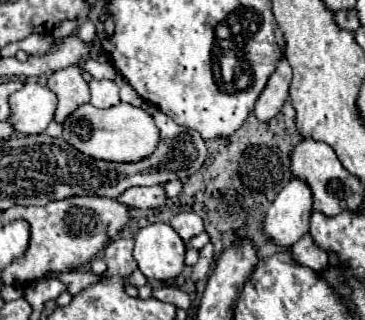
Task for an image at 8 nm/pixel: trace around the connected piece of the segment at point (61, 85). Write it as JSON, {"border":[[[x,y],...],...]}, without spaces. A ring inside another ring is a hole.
{"border":[[[76,65],[58,69],[52,75],[48,75],[48,89],[54,91],[58,97],[58,109],[54,117],[58,123],[64,123],[70,113],[74,113],[80,105],[90,101],[88,83],[82,79],[80,69]]]}

